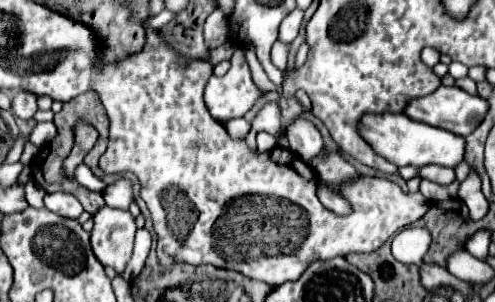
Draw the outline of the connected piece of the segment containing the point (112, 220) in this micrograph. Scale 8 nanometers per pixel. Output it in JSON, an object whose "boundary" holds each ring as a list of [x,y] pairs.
{"boundary":[[[102,207],[94,215],[94,229],[90,233],[90,245],[98,261],[120,273],[130,261],[134,245],[134,217],[130,211]]]}

